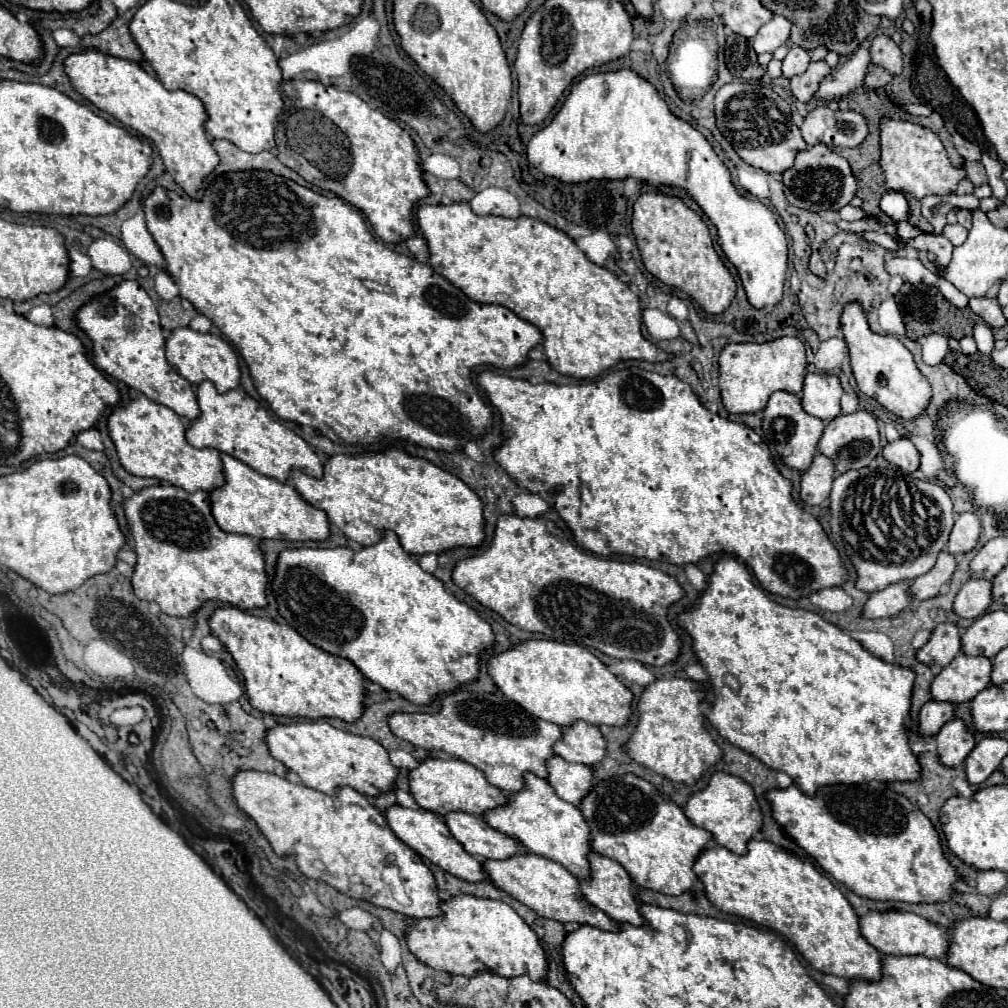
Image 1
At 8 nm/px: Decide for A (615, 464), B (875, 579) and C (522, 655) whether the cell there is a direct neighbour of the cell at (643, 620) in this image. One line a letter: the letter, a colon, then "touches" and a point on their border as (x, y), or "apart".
A: touches (590, 551)
B: apart
C: touches (565, 642)

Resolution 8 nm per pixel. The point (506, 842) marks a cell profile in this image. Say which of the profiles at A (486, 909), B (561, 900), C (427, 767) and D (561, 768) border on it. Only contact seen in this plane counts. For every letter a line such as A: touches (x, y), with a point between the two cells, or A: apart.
A: apart
B: touches (506, 857)
C: touches (465, 813)
D: apart

